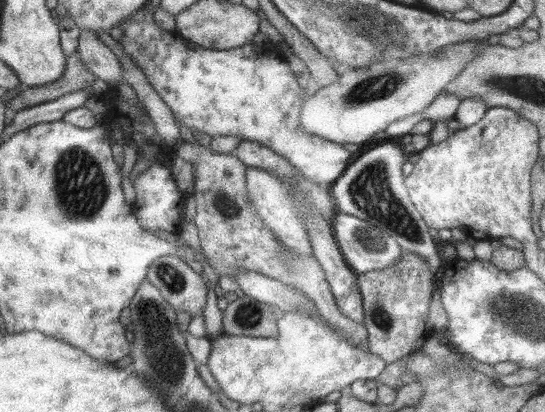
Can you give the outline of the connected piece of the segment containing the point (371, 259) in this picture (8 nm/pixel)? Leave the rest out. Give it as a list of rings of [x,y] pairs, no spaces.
[[[343,212],[334,216],[332,232],[339,245],[342,256],[347,264],[358,274],[379,270],[391,266],[400,259],[401,248],[397,241],[383,230],[371,225],[369,222]]]

